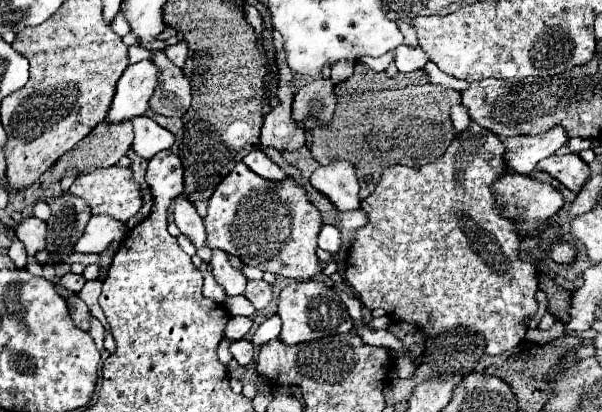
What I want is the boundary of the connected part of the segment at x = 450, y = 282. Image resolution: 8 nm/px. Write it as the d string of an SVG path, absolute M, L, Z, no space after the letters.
M471 122L467 130L463 130L447 148L447 152L437 158L435 162L431 164L425 164L421 168L407 168L407 166L391 166L383 172L381 176L381 182L377 184L375 192L365 198L361 202L361 208L365 210L369 222L367 226L363 226L357 236L355 236L355 242L353 246L349 248L349 260L347 260L347 272L345 272L345 278L347 282L353 286L355 294L359 294L359 300L365 308L373 310L373 308L383 308L385 314L389 318L393 318L393 322L397 320L403 320L403 322L409 322L409 324L415 324L425 340L431 340L435 338L437 334L441 332L447 332L447 330L453 330L453 328L467 328L469 332L479 332L479 336L483 336L485 340L485 353L491 356L497 356L497 354L503 354L507 350L511 350L513 346L517 346L523 338L525 338L525 332L527 332L527 320L537 312L539 304L535 300L535 292L537 292L537 284L539 284L539 278L537 278L537 264L533 262L525 262L521 256L519 256L519 244L523 242L523 234L519 234L515 230L515 222L511 218L505 218L501 208L497 206L497 200L493 196L493 182L497 182L497 178L503 176L503 144L501 140L497 138L497 134L493 134L491 130L483 130L477 122Z

